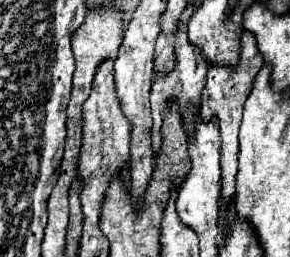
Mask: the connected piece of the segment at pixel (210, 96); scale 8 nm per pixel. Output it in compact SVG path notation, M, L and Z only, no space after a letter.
M243 32L241 38L241 62L235 68L219 68L219 66L209 66L207 74L207 84L203 88L203 98L201 98L201 110L199 116L203 122L209 122L211 118L217 118L219 128L221 128L221 168L223 168L223 180L221 180L221 218L225 216L227 208L231 206L235 198L235 174L237 174L237 156L239 156L239 126L241 126L241 116L243 116L243 104L253 88L253 80L259 74L263 66L263 56L257 48L255 36L251 32Z

